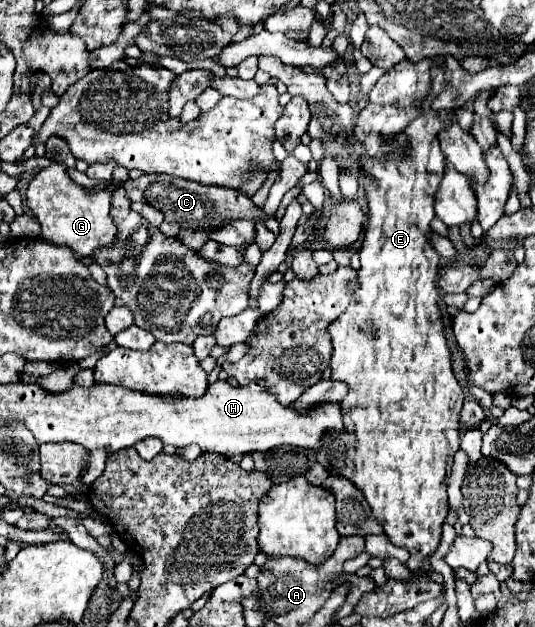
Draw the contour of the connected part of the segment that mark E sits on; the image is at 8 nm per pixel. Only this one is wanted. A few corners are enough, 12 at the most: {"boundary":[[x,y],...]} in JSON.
{"boundary":[[432,94],[360,160],[360,288],[328,328],[344,432],[316,460],[422,570],[464,392],[428,232]]}

